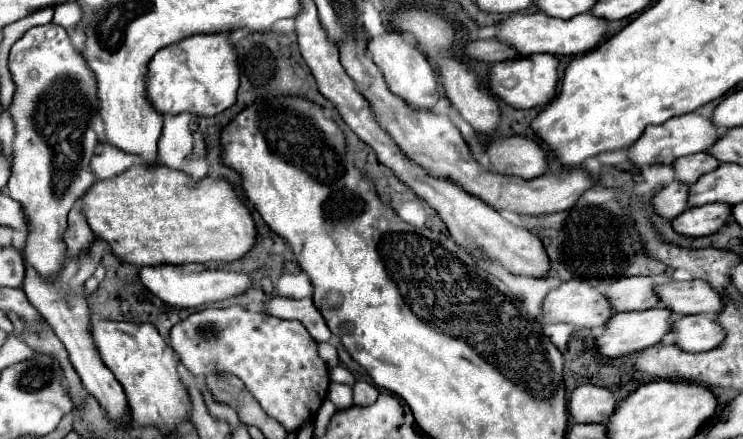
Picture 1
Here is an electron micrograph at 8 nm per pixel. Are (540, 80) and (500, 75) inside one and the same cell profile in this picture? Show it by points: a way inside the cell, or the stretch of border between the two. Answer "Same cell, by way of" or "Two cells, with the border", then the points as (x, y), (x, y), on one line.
Same cell, by way of (539, 83), (528, 85), (513, 94), (499, 89)

